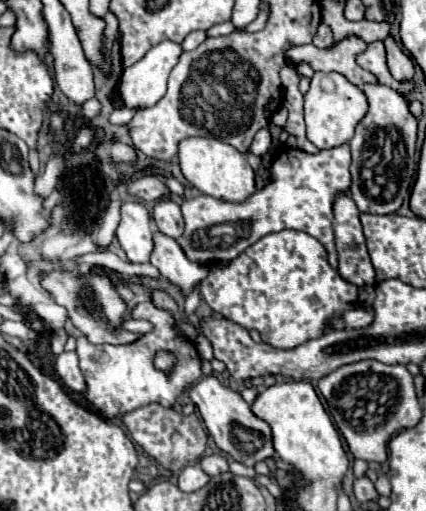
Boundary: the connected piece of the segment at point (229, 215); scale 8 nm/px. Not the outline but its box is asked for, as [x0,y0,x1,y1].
[177,144,351,264]

